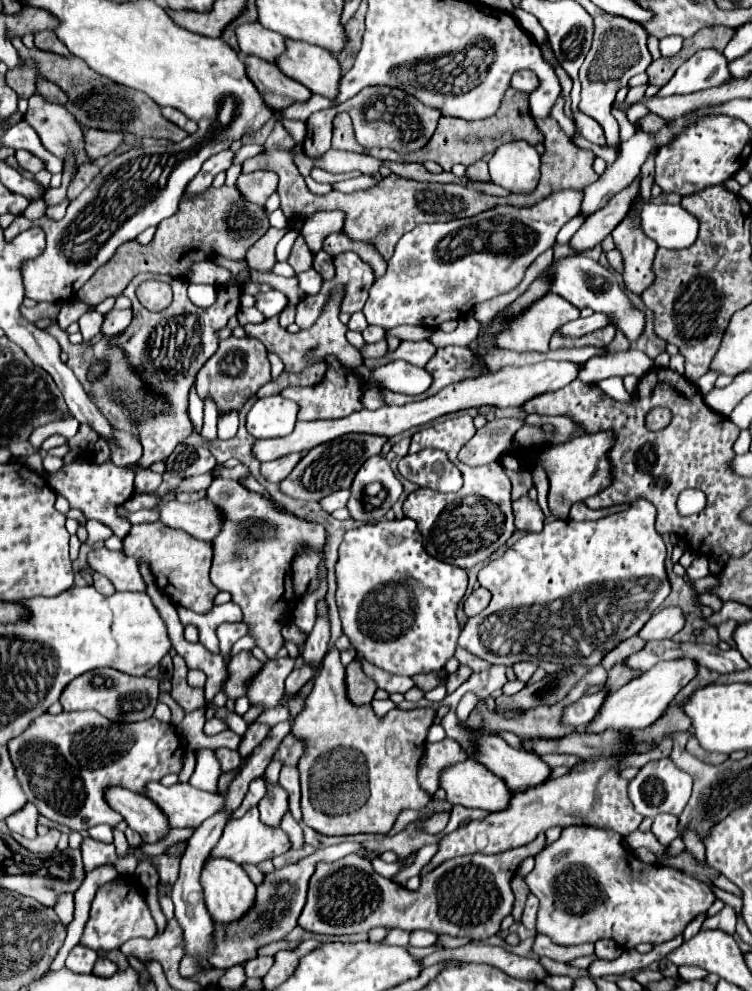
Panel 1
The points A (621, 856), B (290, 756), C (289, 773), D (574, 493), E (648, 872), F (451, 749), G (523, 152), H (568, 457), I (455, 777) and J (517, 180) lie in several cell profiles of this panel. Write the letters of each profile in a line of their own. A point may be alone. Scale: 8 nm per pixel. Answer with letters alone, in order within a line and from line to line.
A E
B
C
D H
F
G J
I

